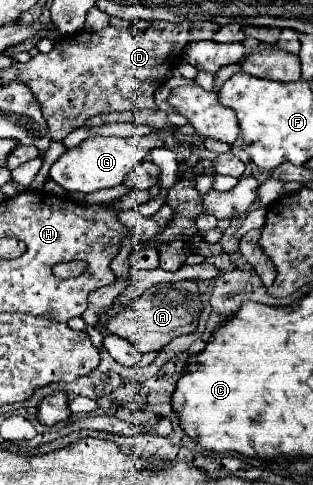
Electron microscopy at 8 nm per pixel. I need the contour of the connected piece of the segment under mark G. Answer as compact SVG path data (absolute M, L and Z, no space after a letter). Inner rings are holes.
M89 136L79 146L69 148L51 166L49 176L69 192L95 192L101 188L113 188L123 182L123 178L147 156L151 148L161 146L155 136L143 138L117 138L117 136Z

